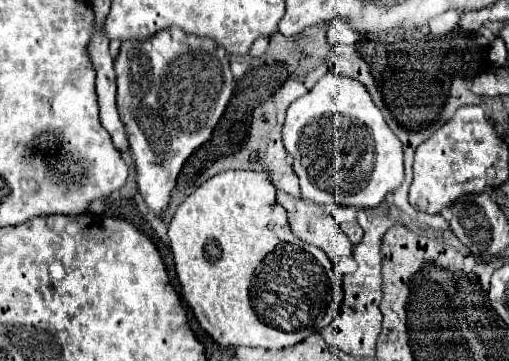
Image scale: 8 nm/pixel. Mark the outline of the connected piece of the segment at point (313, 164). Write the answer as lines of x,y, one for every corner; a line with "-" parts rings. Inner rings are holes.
328,72
308,94
290,104
286,122
282,128
282,144
286,152
294,158
294,172
300,178
302,198
316,204
344,204
356,208
376,208
384,196
396,190
404,180
402,166
402,144
388,128
382,112
374,106
366,88
352,80
-
320,120
330,120
330,126
320,126

